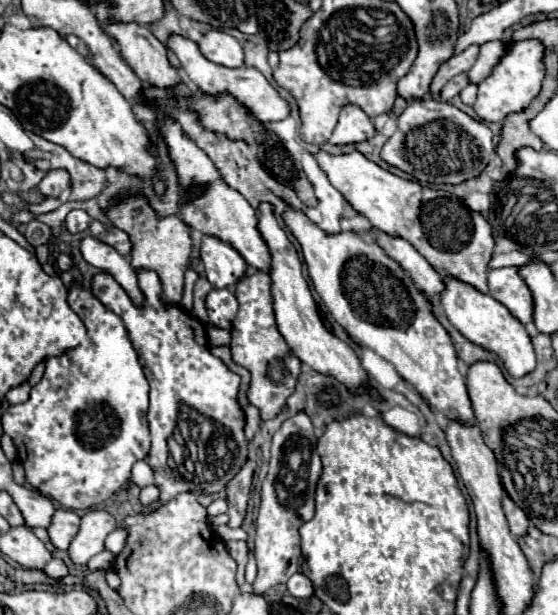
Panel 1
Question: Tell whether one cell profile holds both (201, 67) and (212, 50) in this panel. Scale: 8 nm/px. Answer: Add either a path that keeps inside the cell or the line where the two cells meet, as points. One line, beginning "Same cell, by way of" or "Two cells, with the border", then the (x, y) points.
Two cells, with the border (198, 44), (202, 55), (212, 63), (231, 68), (243, 67), (245, 64)

